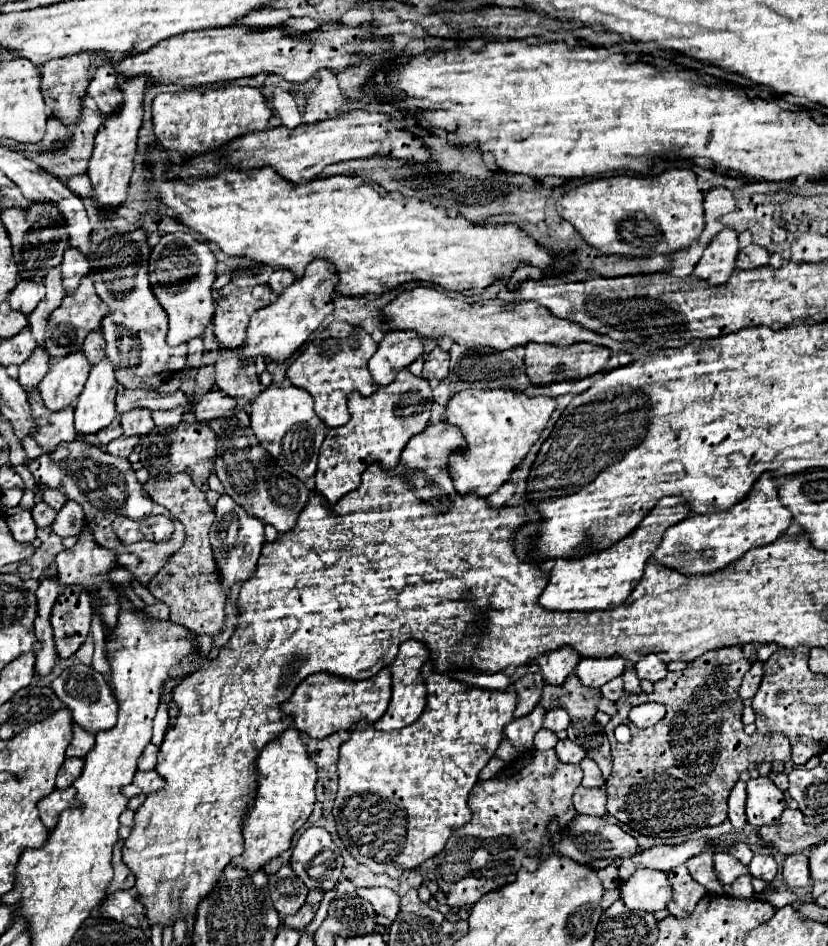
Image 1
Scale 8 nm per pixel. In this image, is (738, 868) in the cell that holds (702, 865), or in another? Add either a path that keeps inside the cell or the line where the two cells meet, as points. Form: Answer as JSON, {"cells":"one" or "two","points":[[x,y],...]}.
{"cells":"two","points":[[715,852],[713,856],[714,871],[716,872],[716,879],[721,884],[723,884],[723,886]]}

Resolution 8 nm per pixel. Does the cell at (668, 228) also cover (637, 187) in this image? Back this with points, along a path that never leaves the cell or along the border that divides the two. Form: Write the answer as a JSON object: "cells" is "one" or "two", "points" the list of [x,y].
{"cells":"one","points":[[664,224],[652,207]]}

